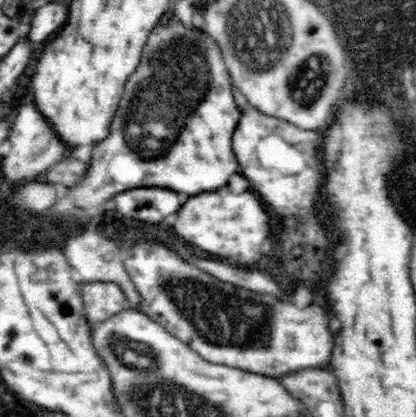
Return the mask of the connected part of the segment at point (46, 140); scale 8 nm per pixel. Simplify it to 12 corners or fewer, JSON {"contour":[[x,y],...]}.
{"contour":[[21,104],[8,132],[4,182],[34,178],[62,158],[36,106]]}

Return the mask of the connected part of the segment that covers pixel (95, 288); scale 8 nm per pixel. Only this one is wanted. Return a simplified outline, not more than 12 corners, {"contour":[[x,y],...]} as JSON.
{"contour":[[114,282],[79,283],[87,322],[127,308]]}

